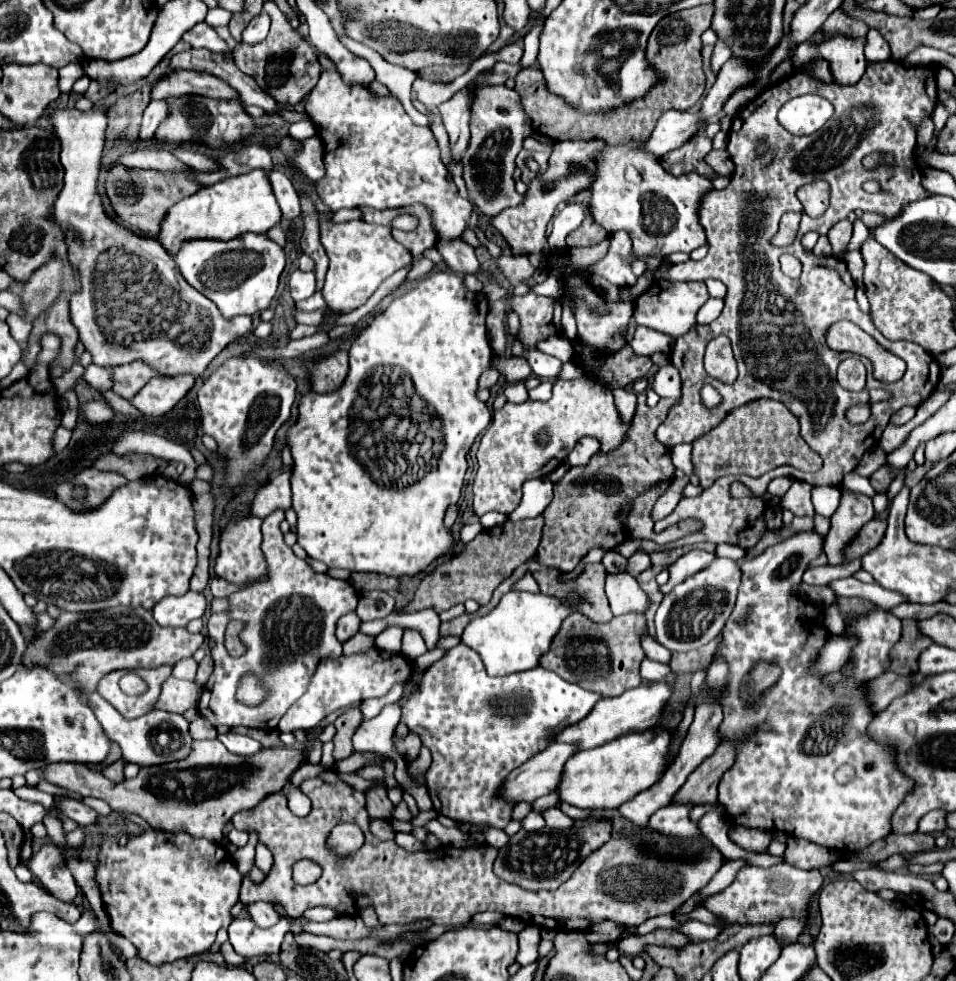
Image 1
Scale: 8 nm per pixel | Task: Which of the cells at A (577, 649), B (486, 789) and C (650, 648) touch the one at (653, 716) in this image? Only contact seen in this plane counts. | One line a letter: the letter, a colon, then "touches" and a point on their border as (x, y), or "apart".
A: touches (621, 693)
B: touches (573, 723)
C: apart

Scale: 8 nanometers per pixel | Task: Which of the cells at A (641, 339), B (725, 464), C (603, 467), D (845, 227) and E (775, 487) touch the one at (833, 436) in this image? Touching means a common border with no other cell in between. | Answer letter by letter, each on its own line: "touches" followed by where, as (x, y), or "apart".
A: touches (674, 346)
B: touches (778, 466)
C: touches (659, 426)
D: touches (838, 220)
E: touches (778, 476)

